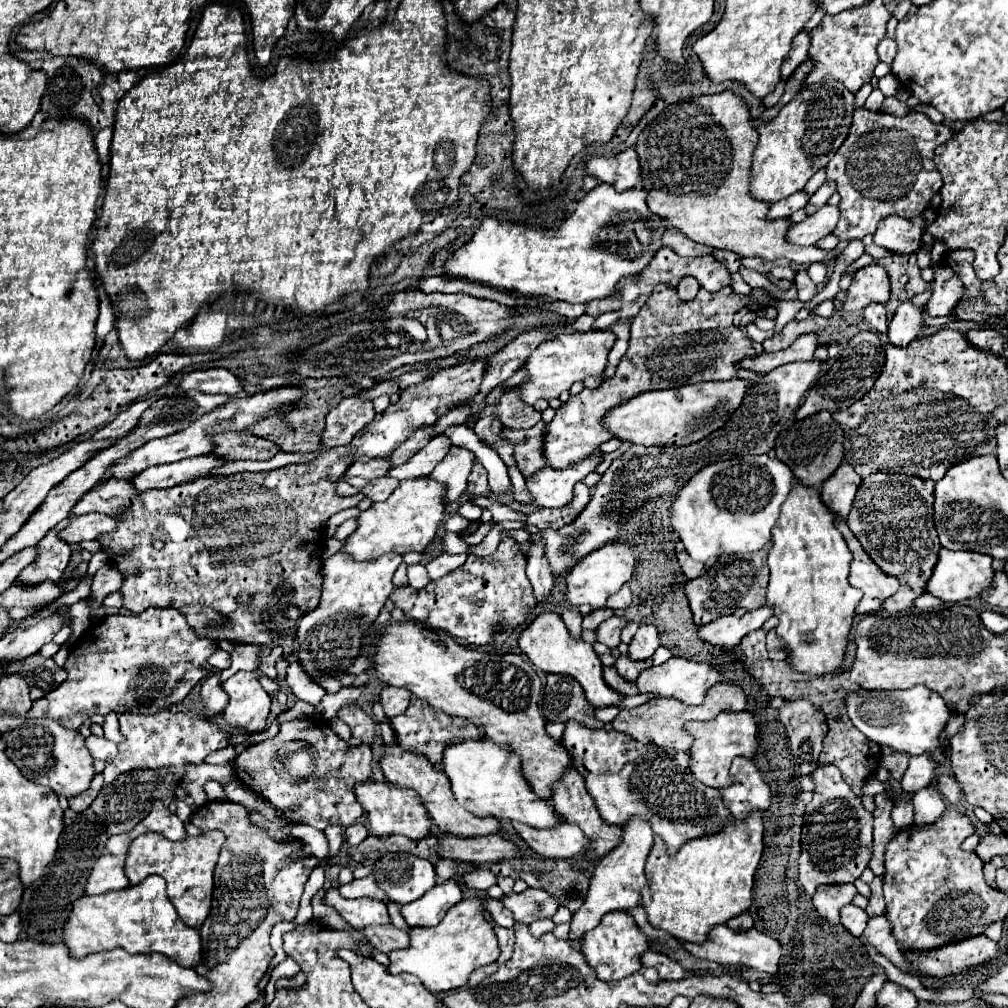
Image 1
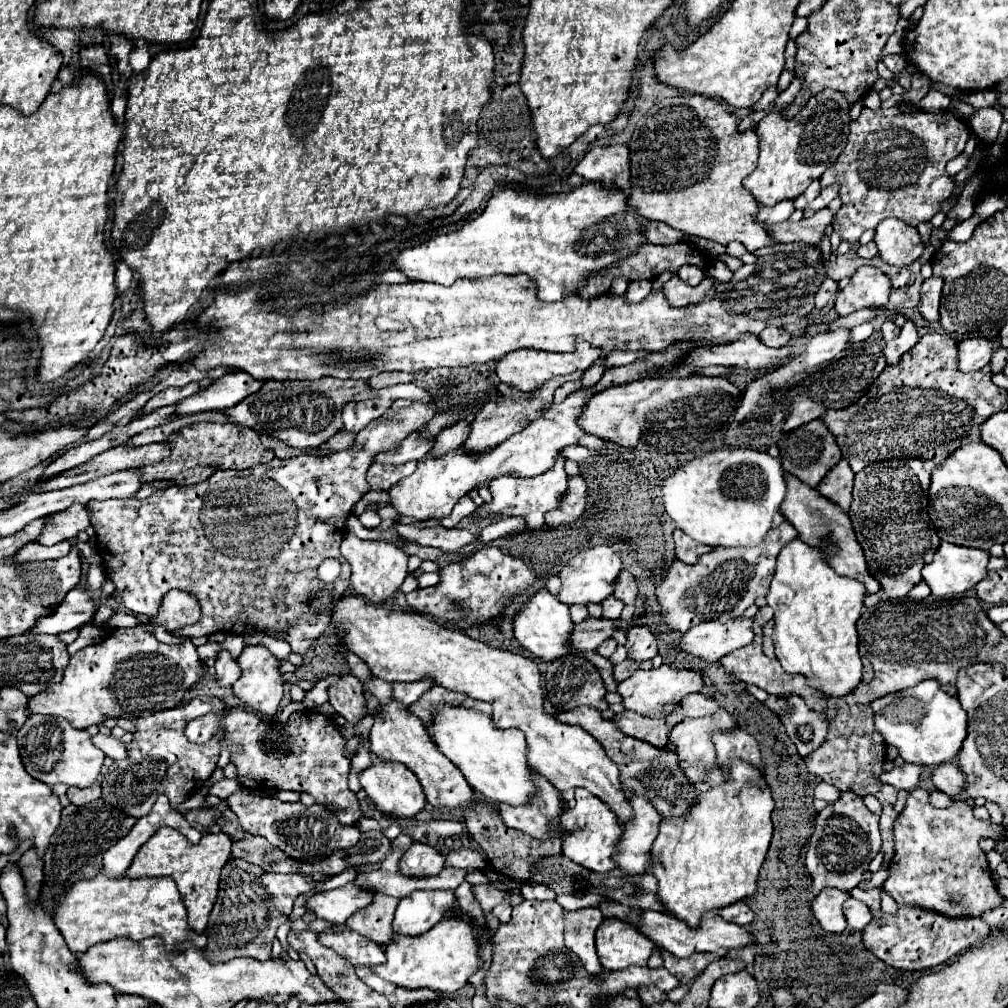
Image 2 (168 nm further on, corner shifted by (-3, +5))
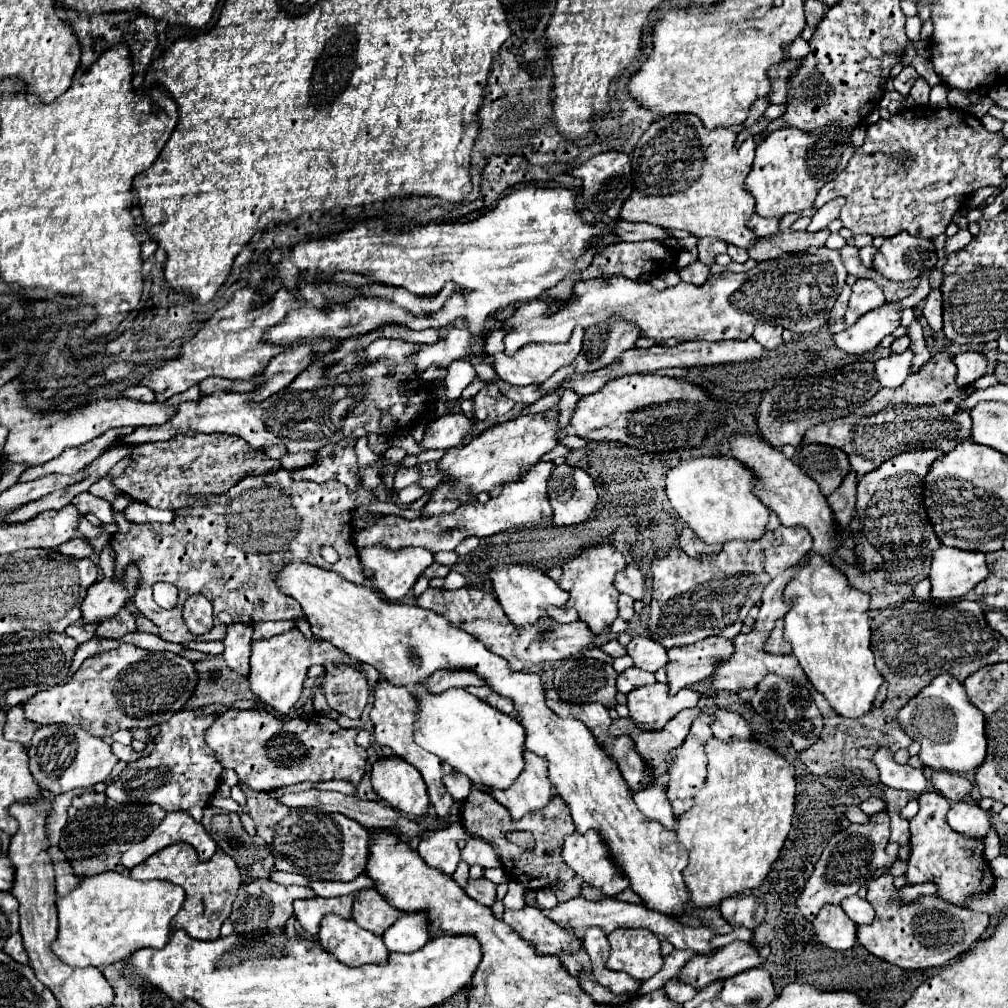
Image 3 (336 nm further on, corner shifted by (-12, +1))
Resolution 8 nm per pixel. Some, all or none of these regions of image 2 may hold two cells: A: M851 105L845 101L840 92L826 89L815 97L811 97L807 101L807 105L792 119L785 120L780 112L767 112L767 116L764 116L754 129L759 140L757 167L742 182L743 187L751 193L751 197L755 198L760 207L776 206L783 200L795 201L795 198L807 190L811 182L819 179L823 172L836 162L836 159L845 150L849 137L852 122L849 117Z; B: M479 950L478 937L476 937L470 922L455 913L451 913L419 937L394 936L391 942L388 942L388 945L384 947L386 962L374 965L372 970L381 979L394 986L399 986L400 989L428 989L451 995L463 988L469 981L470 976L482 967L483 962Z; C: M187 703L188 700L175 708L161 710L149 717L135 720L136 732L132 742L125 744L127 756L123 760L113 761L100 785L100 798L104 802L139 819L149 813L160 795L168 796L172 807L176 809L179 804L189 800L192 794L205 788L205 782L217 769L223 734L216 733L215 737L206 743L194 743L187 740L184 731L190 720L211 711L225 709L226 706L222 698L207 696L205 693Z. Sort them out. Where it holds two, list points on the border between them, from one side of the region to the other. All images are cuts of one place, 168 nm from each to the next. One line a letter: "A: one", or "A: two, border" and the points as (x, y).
A: one
B: one
C: one

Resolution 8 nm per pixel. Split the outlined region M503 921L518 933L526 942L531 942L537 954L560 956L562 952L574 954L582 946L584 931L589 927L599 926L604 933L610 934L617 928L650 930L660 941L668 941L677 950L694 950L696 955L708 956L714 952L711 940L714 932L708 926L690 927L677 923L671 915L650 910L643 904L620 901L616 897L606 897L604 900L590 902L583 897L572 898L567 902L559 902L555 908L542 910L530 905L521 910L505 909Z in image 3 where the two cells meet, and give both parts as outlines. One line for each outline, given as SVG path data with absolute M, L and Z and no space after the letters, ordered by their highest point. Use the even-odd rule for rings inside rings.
M583 897L572 898L567 902L559 902L555 908L543 910L548 919L561 925L570 925L573 934L583 939L584 931L589 927L599 926L604 933L610 934L617 928L645 929L650 930L660 941L668 941L677 950L694 950L696 955L708 956L714 952L711 940L715 937L714 932L708 926L700 925L690 927L677 923L671 915L664 915L662 912L650 910L643 904L620 901L616 897L606 897L604 900L590 902Z
M526 905L521 910L505 909L503 921L510 925L522 940L531 942L537 954L559 957L562 952L574 954L582 946L581 938L573 934L573 928L570 925L557 924L548 919L540 907Z

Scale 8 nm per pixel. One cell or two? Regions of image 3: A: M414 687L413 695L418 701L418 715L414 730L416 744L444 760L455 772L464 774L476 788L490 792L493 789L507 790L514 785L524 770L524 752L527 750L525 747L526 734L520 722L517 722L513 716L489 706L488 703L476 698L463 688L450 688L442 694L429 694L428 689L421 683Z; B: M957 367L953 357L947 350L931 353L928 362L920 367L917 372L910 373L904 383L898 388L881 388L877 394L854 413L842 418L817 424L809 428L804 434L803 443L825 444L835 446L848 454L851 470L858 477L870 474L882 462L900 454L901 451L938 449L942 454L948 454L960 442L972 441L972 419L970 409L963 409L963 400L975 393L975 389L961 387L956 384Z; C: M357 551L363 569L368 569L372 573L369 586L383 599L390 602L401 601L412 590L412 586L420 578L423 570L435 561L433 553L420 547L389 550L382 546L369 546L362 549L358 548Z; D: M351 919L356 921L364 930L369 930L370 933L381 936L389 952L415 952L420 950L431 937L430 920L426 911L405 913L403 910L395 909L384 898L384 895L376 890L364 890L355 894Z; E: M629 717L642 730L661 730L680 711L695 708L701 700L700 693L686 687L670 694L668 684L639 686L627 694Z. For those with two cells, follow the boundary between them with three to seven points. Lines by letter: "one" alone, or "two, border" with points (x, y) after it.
A: one
B: one
C: one
D: two, border (405, 913), (392, 924), (382, 936)
E: one

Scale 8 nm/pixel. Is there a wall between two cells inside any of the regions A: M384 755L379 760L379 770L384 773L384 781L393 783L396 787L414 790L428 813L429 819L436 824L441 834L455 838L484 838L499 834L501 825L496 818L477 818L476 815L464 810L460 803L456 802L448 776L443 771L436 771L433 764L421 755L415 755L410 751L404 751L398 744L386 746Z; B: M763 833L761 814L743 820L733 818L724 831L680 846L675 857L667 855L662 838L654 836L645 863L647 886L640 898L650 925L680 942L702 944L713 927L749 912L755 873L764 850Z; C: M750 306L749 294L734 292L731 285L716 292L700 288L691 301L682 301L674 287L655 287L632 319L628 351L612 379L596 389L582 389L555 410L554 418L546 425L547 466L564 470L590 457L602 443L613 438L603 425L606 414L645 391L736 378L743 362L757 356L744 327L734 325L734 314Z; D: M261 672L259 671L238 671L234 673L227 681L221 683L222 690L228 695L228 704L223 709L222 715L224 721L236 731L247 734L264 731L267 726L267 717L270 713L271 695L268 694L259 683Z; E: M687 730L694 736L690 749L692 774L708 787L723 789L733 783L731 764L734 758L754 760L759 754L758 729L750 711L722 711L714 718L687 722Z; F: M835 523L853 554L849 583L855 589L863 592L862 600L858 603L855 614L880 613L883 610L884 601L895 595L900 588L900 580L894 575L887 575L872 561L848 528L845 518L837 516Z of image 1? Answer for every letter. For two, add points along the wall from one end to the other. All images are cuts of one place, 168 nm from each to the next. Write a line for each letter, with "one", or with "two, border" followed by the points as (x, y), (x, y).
A: one
B: one
C: one
D: one
E: one
F: one

